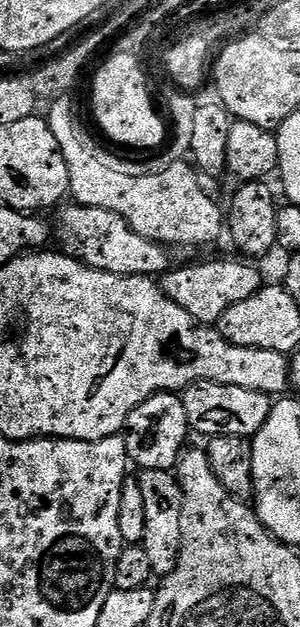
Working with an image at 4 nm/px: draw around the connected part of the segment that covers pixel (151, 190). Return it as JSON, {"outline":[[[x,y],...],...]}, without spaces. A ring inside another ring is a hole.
{"outline":[[[69,96],[53,100],[46,118],[66,159],[71,183],[69,192],[75,202],[110,209],[126,217],[126,221],[135,231],[142,233],[142,237],[150,237],[154,242],[172,249],[204,247],[214,242],[220,234],[225,234],[225,212],[208,196],[207,189],[200,184],[201,176],[191,162],[172,163],[149,175],[131,175],[96,155],[84,155],[84,131],[80,128],[70,100]]]}

